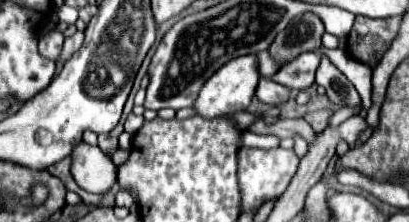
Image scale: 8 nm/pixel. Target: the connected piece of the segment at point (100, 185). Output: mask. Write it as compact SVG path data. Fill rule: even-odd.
M85 142L77 144L71 160L71 174L75 182L87 192L103 194L109 192L117 182L117 166L97 146L89 146Z

